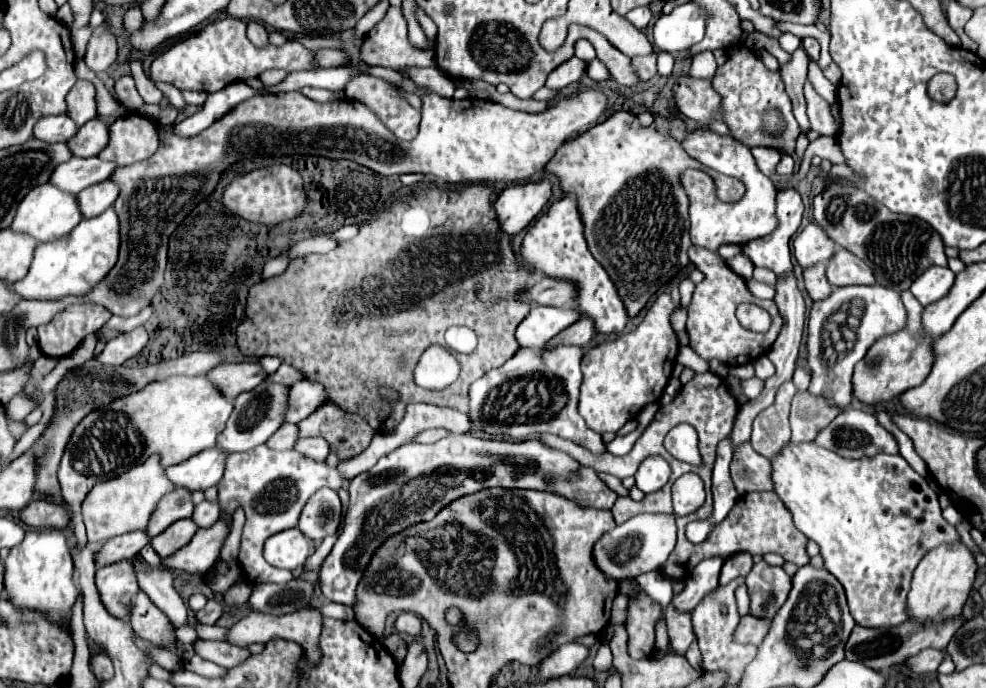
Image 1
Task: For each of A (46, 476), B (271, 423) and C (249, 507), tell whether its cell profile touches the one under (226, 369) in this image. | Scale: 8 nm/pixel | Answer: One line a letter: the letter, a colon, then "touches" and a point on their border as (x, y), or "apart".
A: touches (214, 367)
B: touches (248, 390)
C: apart

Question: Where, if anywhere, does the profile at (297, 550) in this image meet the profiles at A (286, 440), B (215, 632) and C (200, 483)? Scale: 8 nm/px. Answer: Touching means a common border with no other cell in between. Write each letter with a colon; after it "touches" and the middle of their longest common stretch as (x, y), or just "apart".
A: apart
B: apart
C: apart

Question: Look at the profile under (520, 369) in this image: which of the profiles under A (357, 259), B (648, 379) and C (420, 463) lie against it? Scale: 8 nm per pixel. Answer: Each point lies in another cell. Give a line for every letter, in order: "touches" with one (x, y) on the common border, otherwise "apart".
A: touches (483, 375)
B: touches (578, 398)
C: touches (523, 439)

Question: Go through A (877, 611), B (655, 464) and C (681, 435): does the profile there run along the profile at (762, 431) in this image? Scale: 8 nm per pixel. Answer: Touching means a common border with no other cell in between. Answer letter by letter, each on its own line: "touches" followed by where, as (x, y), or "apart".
A: touches (780, 449)
B: apart
C: apart

